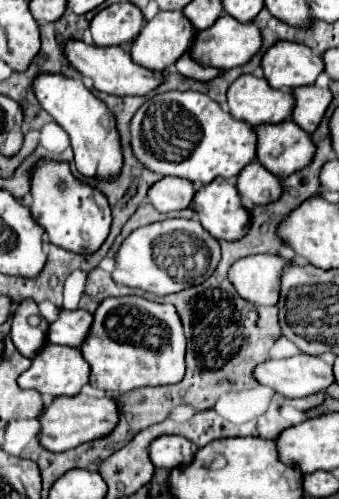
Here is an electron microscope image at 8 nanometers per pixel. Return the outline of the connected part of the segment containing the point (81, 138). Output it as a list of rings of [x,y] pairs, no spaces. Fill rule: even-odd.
[[[40,72],[32,80],[32,92],[40,106],[68,132],[76,168],[80,174],[88,178],[112,178],[116,172],[120,172],[122,164],[122,152],[120,152],[120,140],[114,126],[114,116],[108,112],[106,104],[98,100],[78,78],[66,78],[64,74],[52,74],[52,72]]]

